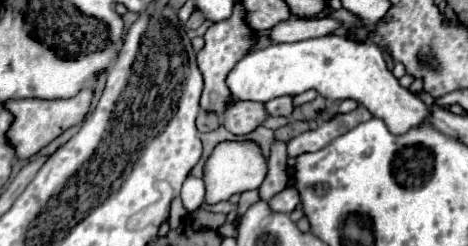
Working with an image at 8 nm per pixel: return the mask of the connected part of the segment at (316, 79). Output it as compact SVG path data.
M322 36L294 44L272 44L264 50L256 50L236 62L226 82L236 100L250 102L268 102L278 96L298 96L306 90L316 90L320 96L334 102L354 100L376 118L384 120L394 134L408 132L428 118L422 100L402 88L386 68L380 46L374 42L358 44L346 36Z

